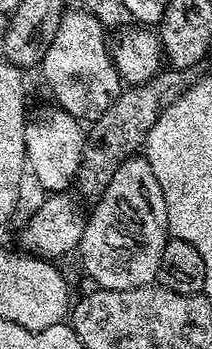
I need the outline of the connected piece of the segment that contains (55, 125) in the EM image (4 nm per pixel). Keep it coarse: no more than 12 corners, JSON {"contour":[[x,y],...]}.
{"contour":[[55,103],[27,113],[24,155],[45,193],[73,187],[86,132]]}

